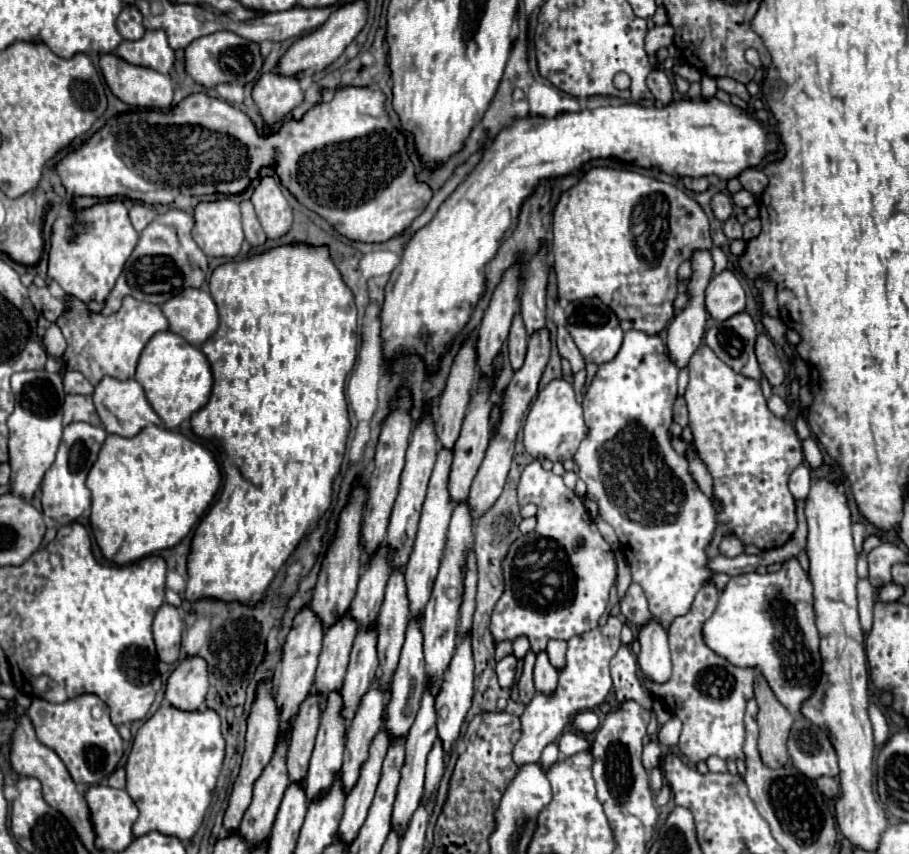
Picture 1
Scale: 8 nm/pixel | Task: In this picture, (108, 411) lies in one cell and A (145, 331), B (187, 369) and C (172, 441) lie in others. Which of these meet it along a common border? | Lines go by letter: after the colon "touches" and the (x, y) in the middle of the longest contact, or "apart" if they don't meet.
A: touches (113, 377)
B: touches (149, 401)
C: touches (137, 432)

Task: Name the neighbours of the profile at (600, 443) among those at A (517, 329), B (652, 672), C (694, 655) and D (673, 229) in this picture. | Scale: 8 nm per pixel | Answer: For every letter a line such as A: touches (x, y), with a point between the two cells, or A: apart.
A: apart
B: touches (659, 622)
C: touches (689, 608)
D: touches (643, 331)

